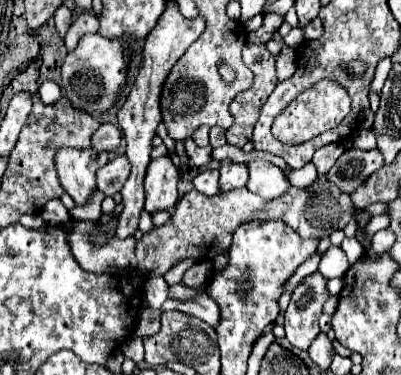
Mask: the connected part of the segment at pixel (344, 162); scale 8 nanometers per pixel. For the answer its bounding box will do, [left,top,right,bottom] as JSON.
[327,148,383,194]

